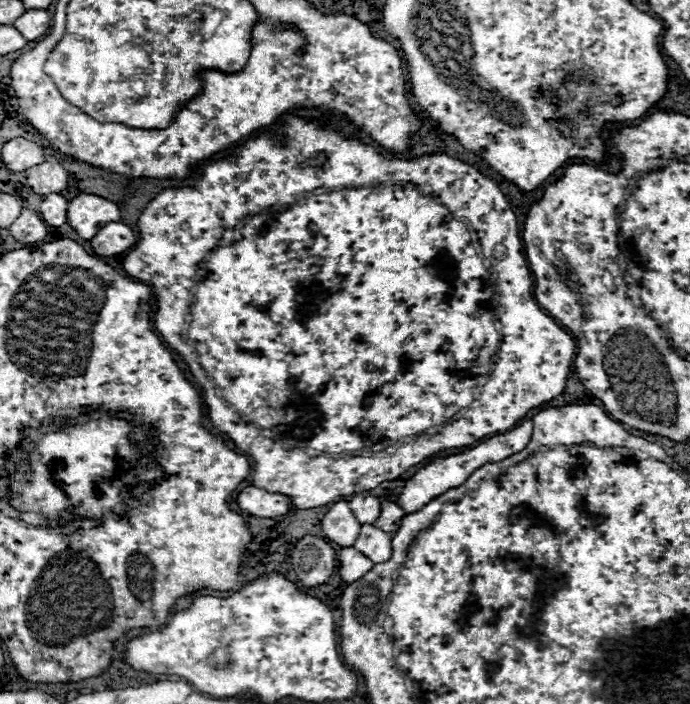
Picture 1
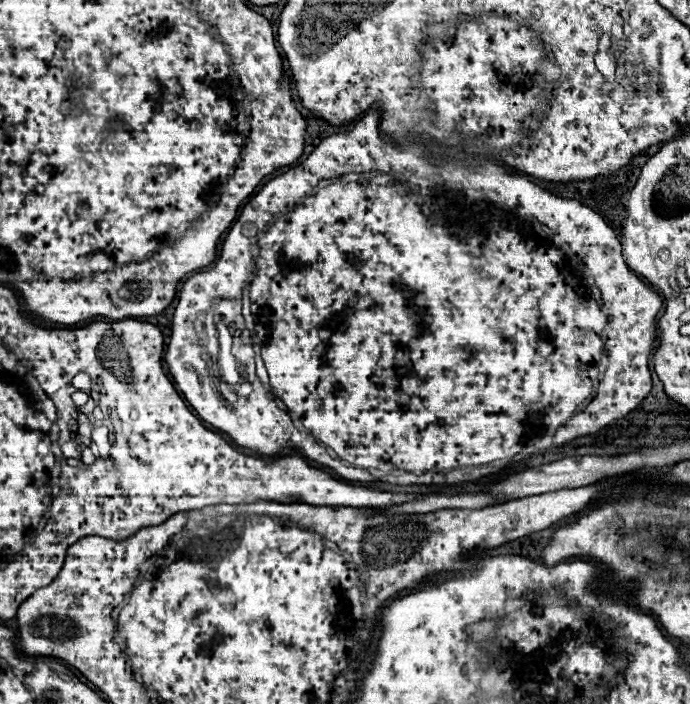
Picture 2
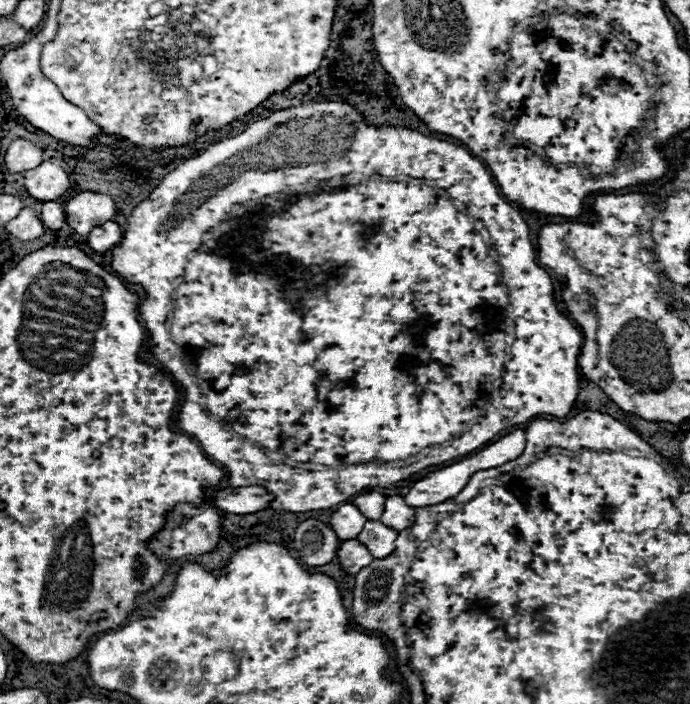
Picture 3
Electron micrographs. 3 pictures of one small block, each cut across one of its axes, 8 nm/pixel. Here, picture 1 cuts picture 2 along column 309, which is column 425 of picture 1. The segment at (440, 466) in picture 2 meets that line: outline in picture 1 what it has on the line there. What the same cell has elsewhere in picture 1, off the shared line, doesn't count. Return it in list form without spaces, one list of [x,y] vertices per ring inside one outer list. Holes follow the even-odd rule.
[[[324,114],[318,122],[312,122],[312,120],[306,122],[306,120],[298,118],[298,116],[286,116],[286,118],[284,118],[284,124],[280,126],[280,130],[278,130],[276,134],[260,134],[258,138],[252,138],[252,140],[248,140],[244,146],[236,148],[228,158],[222,158],[222,160],[218,160],[218,162],[212,162],[212,164],[204,166],[200,178],[198,178],[192,186],[184,186],[184,188],[166,188],[166,190],[162,190],[162,192],[142,210],[136,228],[138,228],[138,244],[136,244],[132,250],[128,250],[128,254],[124,256],[122,268],[124,268],[130,276],[134,276],[134,278],[138,278],[140,282],[144,282],[144,284],[148,284],[148,286],[154,288],[156,302],[158,302],[158,308],[156,308],[156,314],[154,314],[154,328],[158,330],[158,334],[162,336],[162,340],[168,342],[168,344],[172,346],[172,350],[176,350],[176,352],[180,354],[180,358],[186,362],[188,370],[192,372],[196,384],[202,388],[204,400],[206,400],[206,406],[208,406],[207,419],[213,424],[212,427],[218,434],[225,436],[233,442],[239,452],[246,454],[246,456],[250,456],[250,460],[256,462],[256,470],[252,472],[252,484],[258,486],[258,488],[270,490],[270,492],[272,492],[270,484],[274,484],[274,492],[290,496],[290,498],[292,498],[292,504],[294,504],[296,508],[302,508],[302,510],[304,510],[304,508],[316,508],[316,506],[324,506],[324,504],[332,502],[332,500],[338,498],[338,496],[348,496],[374,490],[378,484],[388,482],[388,480],[396,480],[402,472],[406,472],[408,468],[416,466],[418,462],[422,462],[422,460],[434,456],[434,454],[440,452],[440,450],[446,450],[446,448],[462,448],[462,446],[468,446],[468,444],[472,444],[472,442],[484,438],[486,434],[504,432],[504,430],[508,430],[510,426],[514,426],[520,418],[524,418],[526,412],[532,410],[534,406],[538,406],[538,404],[542,404],[542,402],[546,402],[546,400],[550,400],[550,398],[556,398],[556,396],[564,390],[564,386],[566,386],[566,376],[568,376],[568,370],[570,370],[570,362],[572,362],[572,358],[574,358],[574,354],[576,354],[576,342],[572,340],[570,334],[566,334],[566,332],[556,324],[556,320],[554,320],[552,316],[548,316],[548,314],[536,304],[536,298],[534,298],[534,292],[532,292],[532,290],[534,290],[532,272],[530,272],[530,268],[528,268],[528,260],[526,260],[526,252],[524,252],[524,242],[522,242],[522,238],[520,238],[518,222],[516,222],[514,212],[510,210],[510,204],[506,202],[504,194],[500,192],[500,188],[498,188],[490,178],[482,176],[482,174],[480,174],[476,168],[472,168],[470,164],[464,164],[464,162],[460,162],[460,160],[454,160],[454,158],[450,158],[450,156],[446,156],[446,154],[432,154],[432,156],[422,156],[422,158],[412,158],[412,160],[388,160],[388,158],[380,156],[372,146],[366,146],[366,144],[362,144],[360,140],[348,138],[344,132],[340,132],[340,122],[338,122],[334,116],[330,116],[330,114]],[[396,182],[414,184],[416,190],[414,190],[414,188],[402,188],[402,186],[396,184]],[[384,184],[396,184],[396,186],[384,186]],[[322,186],[324,186],[324,188],[344,188],[344,190],[314,194],[314,196],[308,196],[308,198],[306,198],[306,192],[312,192],[312,190],[322,188]],[[360,186],[366,186],[366,188],[360,188]],[[418,190],[420,190],[420,192],[418,192]],[[290,202],[294,202],[294,204],[290,204]],[[444,208],[446,208],[446,210],[444,210]],[[448,216],[450,216],[450,218],[448,218]],[[456,218],[462,218],[462,220],[456,220]],[[466,226],[468,226],[470,230],[468,230]],[[490,262],[492,262],[492,270],[490,270]],[[406,270],[408,270],[408,272],[406,272]],[[376,274],[378,274],[378,276],[376,276]],[[362,280],[364,280],[364,282],[362,282]],[[494,286],[496,286],[496,292],[494,292]],[[494,296],[496,296],[496,310],[492,310],[492,300],[494,300]],[[492,312],[496,314],[496,318],[494,318]],[[174,322],[176,322],[176,324],[174,324]],[[496,348],[498,348],[498,350],[496,350]],[[490,364],[492,364],[492,366],[490,366]],[[488,370],[490,370],[490,374],[488,374]],[[198,374],[200,374],[200,378],[198,378]],[[484,374],[486,374],[486,376],[484,376]],[[482,376],[484,376],[484,378],[482,378]],[[292,384],[294,384],[294,386],[292,386]],[[260,392],[272,394],[272,396],[276,398],[274,402],[278,404],[278,406],[274,406],[274,408],[264,408],[264,410],[276,410],[278,416],[284,416],[284,410],[286,410],[286,414],[292,416],[290,420],[294,420],[294,424],[298,424],[296,420],[302,420],[302,422],[306,422],[306,424],[314,424],[314,432],[312,432],[312,434],[314,434],[314,436],[324,436],[322,448],[326,448],[326,450],[318,450],[318,452],[338,454],[338,452],[346,452],[346,450],[360,450],[360,448],[364,448],[366,440],[374,440],[374,442],[376,442],[376,446],[374,446],[374,448],[376,448],[376,454],[372,454],[372,456],[356,456],[356,454],[350,454],[350,456],[328,456],[328,454],[308,456],[308,454],[300,452],[298,448],[284,450],[280,442],[274,442],[272,438],[264,436],[260,430],[256,430],[256,428],[250,424],[250,420],[254,420],[260,428],[264,428],[264,410],[260,408]],[[468,404],[470,404],[470,406],[468,406]],[[466,406],[468,406],[468,408],[466,408]],[[458,408],[466,408],[466,412],[462,414],[462,418],[458,418],[458,420],[446,424],[448,418],[450,418]],[[280,410],[282,410],[282,414],[280,414]],[[288,410],[298,410],[298,414],[296,414],[296,412],[290,414]],[[300,410],[302,410],[302,412],[300,412]],[[442,424],[446,424],[446,426],[442,426]],[[434,426],[442,426],[442,428],[438,428],[436,434],[424,434],[424,430],[434,428]],[[418,434],[424,434],[424,436],[418,436]],[[404,436],[416,436],[416,438],[404,442],[394,454],[380,452],[380,450],[384,450],[384,446],[390,446],[390,444],[394,444],[398,438],[404,438]],[[348,440],[350,440],[350,442],[348,442]],[[362,440],[364,440],[364,442],[362,442]]]

